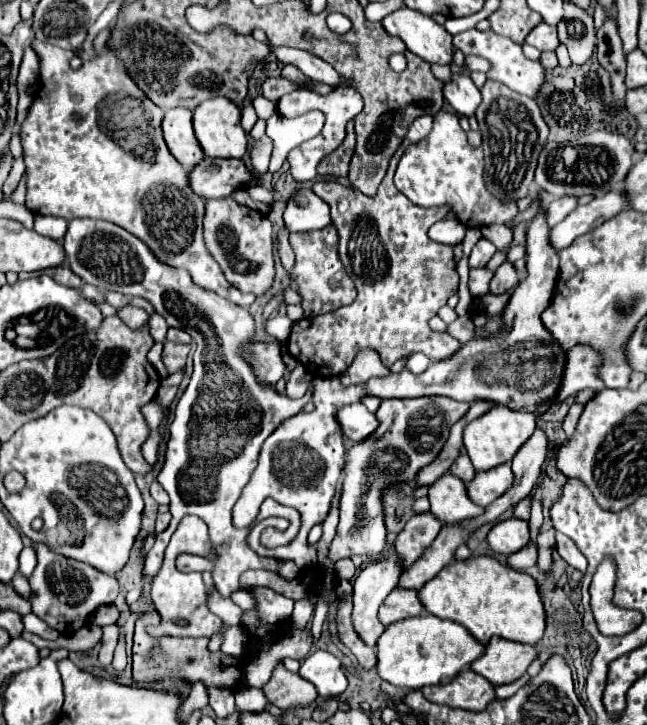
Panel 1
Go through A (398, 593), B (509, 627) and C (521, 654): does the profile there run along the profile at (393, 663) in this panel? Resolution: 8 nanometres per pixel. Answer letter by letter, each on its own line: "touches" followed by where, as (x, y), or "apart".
A: touches (405, 618)
B: touches (460, 624)
C: touches (479, 656)

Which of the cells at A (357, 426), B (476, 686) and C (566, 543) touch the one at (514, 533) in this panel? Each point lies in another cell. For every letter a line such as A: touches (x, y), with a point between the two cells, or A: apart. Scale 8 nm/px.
A: apart
B: apart
C: apart

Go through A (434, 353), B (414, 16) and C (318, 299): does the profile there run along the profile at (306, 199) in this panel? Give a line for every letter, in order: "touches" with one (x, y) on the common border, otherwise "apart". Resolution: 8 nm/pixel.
A: touches (325, 201)
B: apart
C: touches (310, 230)

